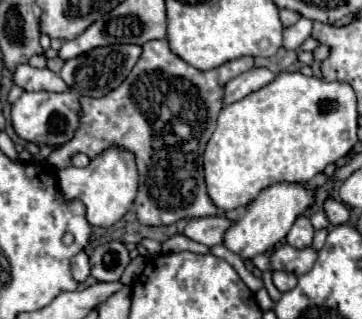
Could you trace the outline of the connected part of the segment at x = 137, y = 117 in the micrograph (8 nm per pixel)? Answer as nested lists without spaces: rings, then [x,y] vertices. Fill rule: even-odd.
[[[166,39],[148,41],[142,45],[142,55],[128,75],[128,79],[108,95],[100,99],[92,97],[80,97],[82,101],[82,123],[76,131],[74,139],[58,149],[54,149],[48,157],[48,163],[58,171],[72,165],[72,157],[76,153],[86,153],[90,159],[96,155],[102,155],[102,151],[120,147],[122,151],[132,151],[136,157],[138,167],[138,195],[136,195],[136,217],[142,225],[172,225],[180,219],[194,219],[194,217],[206,217],[216,215],[218,209],[210,201],[206,183],[204,183],[204,149],[208,139],[212,137],[212,131],[216,129],[216,119],[222,109],[222,93],[224,85],[238,77],[240,73],[246,73],[254,69],[252,57],[238,57],[234,61],[228,61],[216,69],[200,71],[182,61],[178,55],[174,55],[168,47]]]

